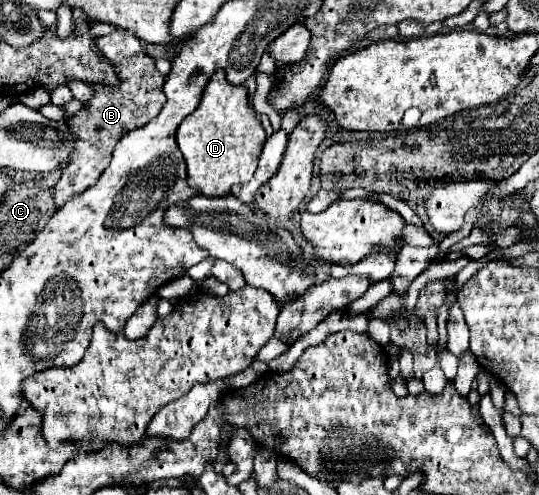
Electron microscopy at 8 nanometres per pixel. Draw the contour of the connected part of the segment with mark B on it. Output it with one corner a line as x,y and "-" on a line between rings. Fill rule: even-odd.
115,29
109,35
103,35
97,39
97,51
111,63
115,75
119,77
119,85
105,85
105,83
95,83
93,85
93,97
85,101
85,109
77,111
73,119
67,121
69,131
77,137
75,141
75,151
71,153
71,161
67,169
63,171
59,183
55,185
55,205
61,207
65,199
73,197
75,193
85,191
89,185
97,183
99,175
111,161
113,147
117,141
137,129
149,123
163,107
165,95
163,95
163,75
157,71
155,61
145,55
141,41
137,35
125,31
125,29

